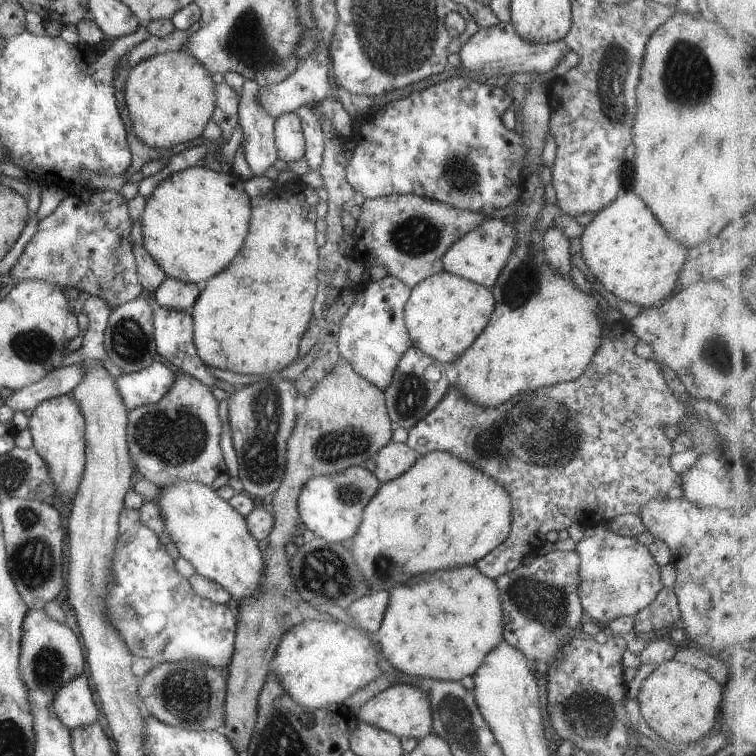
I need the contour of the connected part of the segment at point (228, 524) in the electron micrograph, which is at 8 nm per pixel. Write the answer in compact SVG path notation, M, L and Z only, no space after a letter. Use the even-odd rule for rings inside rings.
M177 481L158 488L158 495L152 500L159 509L164 523L164 530L175 544L179 556L183 557L194 568L194 572L228 590L231 598L239 602L242 598L254 593L259 584L263 568L263 557L257 549L257 541L248 533L244 517L235 512L231 505L221 499L212 488L195 481Z

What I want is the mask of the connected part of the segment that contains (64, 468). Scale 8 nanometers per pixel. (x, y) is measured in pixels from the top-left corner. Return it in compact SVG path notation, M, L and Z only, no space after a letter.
M69 394L45 399L31 410L26 428L31 434L32 447L47 465L56 486L54 497L59 496L67 504L72 500L84 470L84 418L77 401Z

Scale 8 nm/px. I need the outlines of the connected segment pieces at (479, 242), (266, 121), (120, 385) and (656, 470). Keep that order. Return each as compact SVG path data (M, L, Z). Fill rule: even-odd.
M501 219L481 221L473 230L459 237L442 256L442 268L475 284L490 289L508 254L514 247L514 226Z
M247 79L239 90L238 100L238 125L241 127L243 138L240 146L248 168L253 175L263 175L263 171L275 162L277 149L274 143L274 118L259 104L258 94L260 86L252 80Z
M156 358L149 366L114 378L122 404L130 411L147 403L157 402L172 385L175 371Z
M625 321L604 322L601 334L600 343L597 350L594 352L589 364L584 368L584 371L572 381L566 383L555 383L553 386L530 390L529 392L511 395L505 402L499 403L494 407L477 406L474 402L466 399L457 387L449 386L447 392L439 399L439 402L424 416L418 420L410 429L408 429L408 437L405 444L415 451L419 456L431 451L445 451L455 455L476 469L482 470L488 477L496 480L507 491L511 502L512 523L510 524L510 533L507 538L499 546L495 546L483 558L474 562L477 570L483 576L497 578L503 573L512 571L521 565L521 559L527 558L531 552L545 543L545 534L549 530L559 532L559 530L567 530L570 524L577 522L583 528L593 525L606 525L611 521L611 518L619 516L619 514L638 514L638 510L651 499L676 499L682 496L681 481L679 475L674 473L669 467L669 456L671 456L671 444L663 434L665 424L677 424L681 417L697 413L700 419L707 419L713 424L724 427L732 427L732 418L729 417L726 410L720 407L716 402L704 401L703 399L693 399L692 396L687 401L682 401L676 396L673 396L659 372L659 365L652 360L642 359L634 353L634 346L637 344L638 338L633 334Z

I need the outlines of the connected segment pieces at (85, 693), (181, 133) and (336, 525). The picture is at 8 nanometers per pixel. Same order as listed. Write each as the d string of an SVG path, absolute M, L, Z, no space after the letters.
M82 672L65 681L54 692L49 706L59 722L69 730L95 721L99 714L87 685L87 677Z
M181 50L157 53L134 64L123 89L134 135L150 148L174 150L200 136L215 108L211 75L202 62Z
M360 465L347 467L338 473L311 477L304 482L296 500L301 528L311 530L315 538L325 542L339 543L351 538L361 522L363 507L379 485L374 473Z

